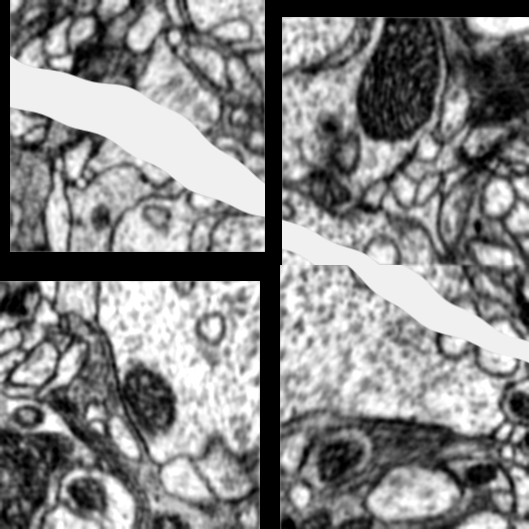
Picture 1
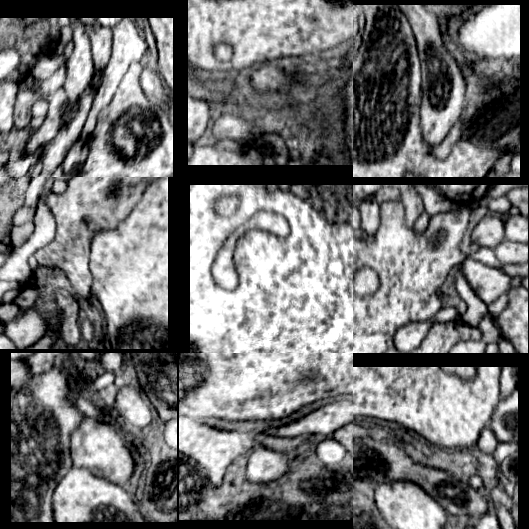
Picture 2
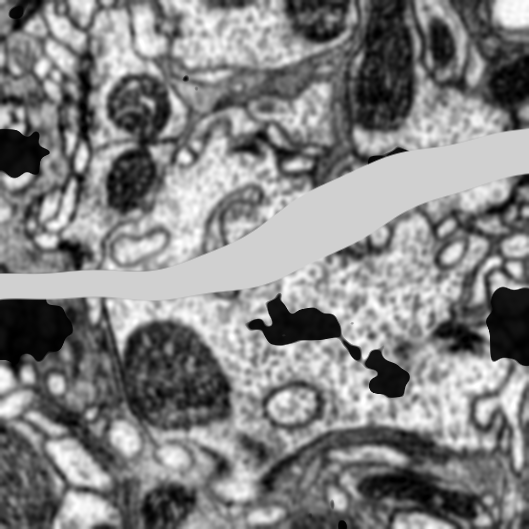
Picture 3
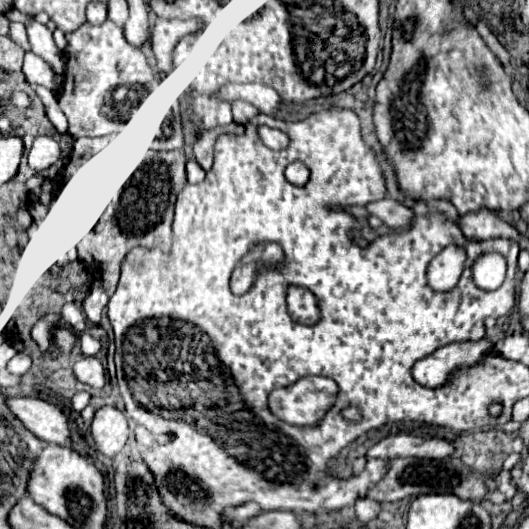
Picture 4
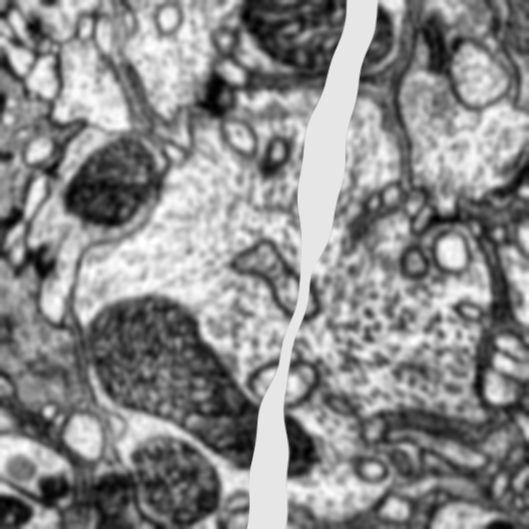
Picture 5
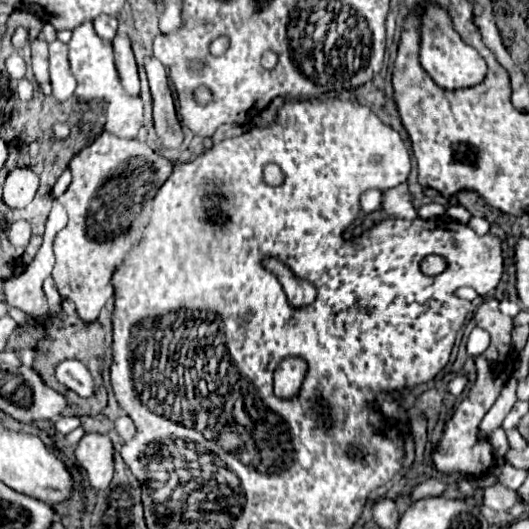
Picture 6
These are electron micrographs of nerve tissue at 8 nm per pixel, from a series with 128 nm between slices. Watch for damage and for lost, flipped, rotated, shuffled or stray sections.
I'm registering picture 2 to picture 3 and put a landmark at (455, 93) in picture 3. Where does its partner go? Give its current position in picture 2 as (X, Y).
(449, 117)

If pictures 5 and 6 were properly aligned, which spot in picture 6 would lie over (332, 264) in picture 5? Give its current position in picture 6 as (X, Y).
(325, 254)

